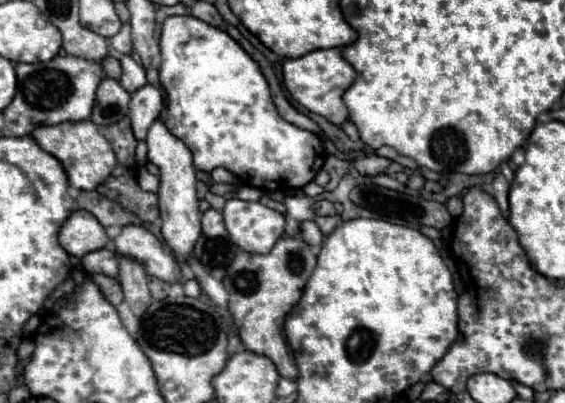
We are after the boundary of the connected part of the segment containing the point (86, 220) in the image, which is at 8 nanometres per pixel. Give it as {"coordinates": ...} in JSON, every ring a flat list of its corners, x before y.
{"coordinates":[[83,209,73,211,59,231,61,247,73,257,83,257,95,249,103,249,109,241,105,227,95,219,95,215]]}

